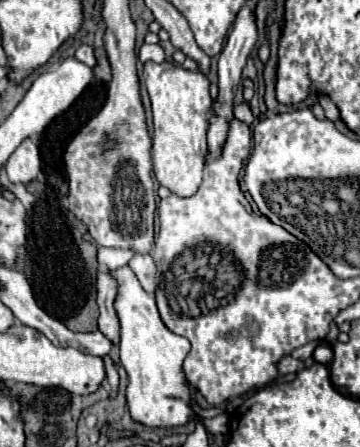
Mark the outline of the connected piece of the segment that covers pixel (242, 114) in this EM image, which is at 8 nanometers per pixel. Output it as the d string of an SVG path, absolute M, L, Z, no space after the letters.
M246 103L236 105L236 107L234 107L234 115L236 115L238 121L242 121L242 123L246 123L246 125L252 125L252 121L254 121L252 111L250 111L250 107L248 107Z

